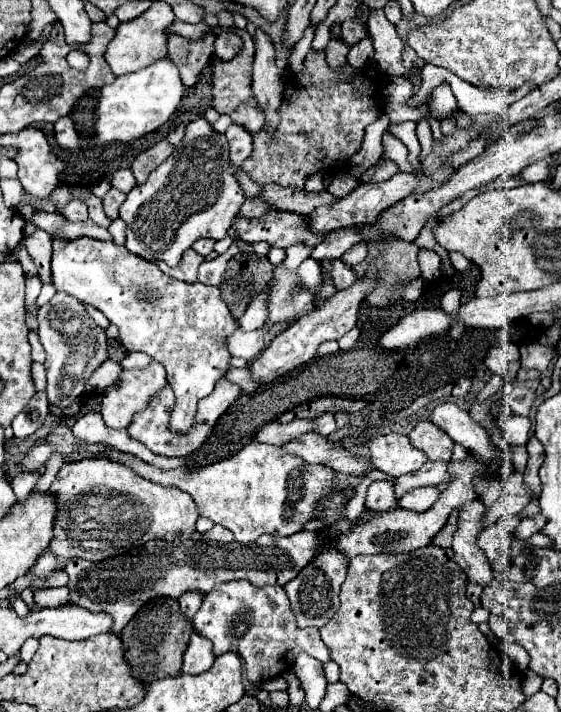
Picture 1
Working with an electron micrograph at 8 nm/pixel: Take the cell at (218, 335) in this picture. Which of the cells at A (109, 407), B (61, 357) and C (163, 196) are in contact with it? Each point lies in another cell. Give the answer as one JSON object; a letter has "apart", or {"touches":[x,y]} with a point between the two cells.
{"A":{"touches":[164,369]},"B":{"touches":[70,294]},"C":{"touches":[138,255]}}

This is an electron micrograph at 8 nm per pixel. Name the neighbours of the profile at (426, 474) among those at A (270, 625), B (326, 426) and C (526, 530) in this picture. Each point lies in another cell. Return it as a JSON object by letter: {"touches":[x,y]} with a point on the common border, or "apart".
{"A":"apart","B":"apart","C":"apart"}

